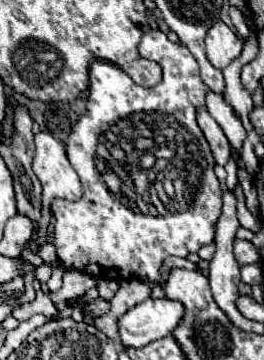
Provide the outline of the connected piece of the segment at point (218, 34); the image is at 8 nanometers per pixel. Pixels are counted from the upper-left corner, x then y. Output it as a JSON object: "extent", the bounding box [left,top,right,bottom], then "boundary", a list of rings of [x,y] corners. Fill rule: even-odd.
{"extent":[205,22,243,70],"boundary":[[[215,22],[209,28],[205,36],[205,46],[207,58],[217,70],[227,68],[243,50],[241,38],[237,38],[237,34],[225,22]]]}

